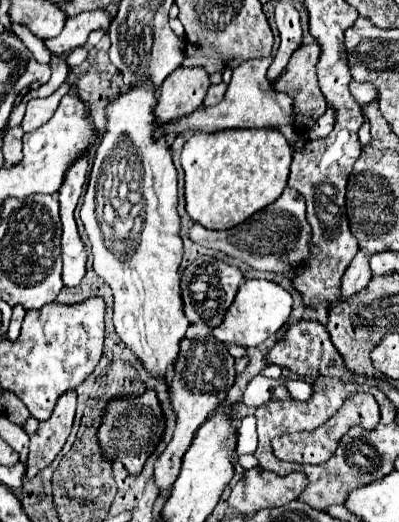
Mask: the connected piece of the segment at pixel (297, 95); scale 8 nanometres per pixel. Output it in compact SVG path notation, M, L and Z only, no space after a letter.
M316 43L298 47L290 57L286 71L276 81L276 91L292 97L294 113L298 115L298 129L304 131L308 131L326 111L326 101L318 89L316 77L318 55L320 47Z

